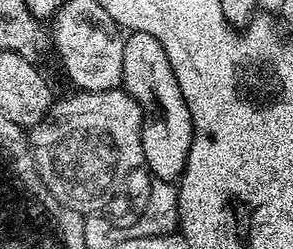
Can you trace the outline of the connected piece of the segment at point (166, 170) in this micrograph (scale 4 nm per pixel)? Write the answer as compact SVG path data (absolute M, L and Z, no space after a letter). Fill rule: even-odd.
M130 32L125 35L122 47L122 86L142 109L142 157L145 169L155 179L173 183L182 177L182 170L188 160L190 141L194 135L190 116L186 113L186 101L176 84L174 69L170 67L166 50L162 42L156 40L156 36L148 36L148 32Z

